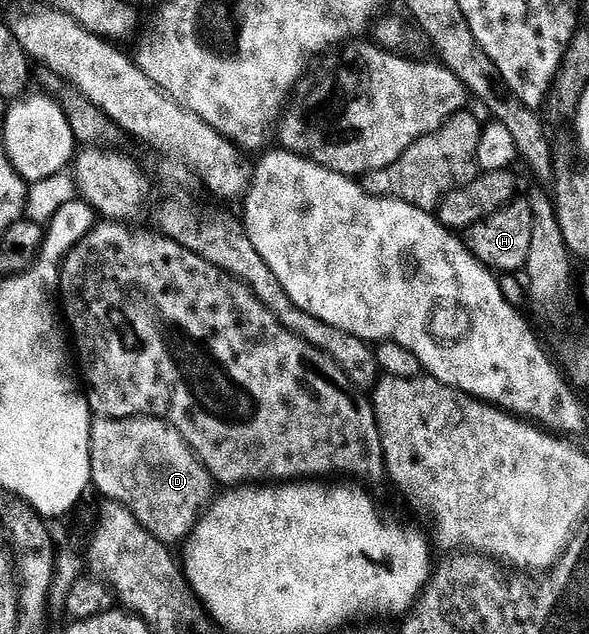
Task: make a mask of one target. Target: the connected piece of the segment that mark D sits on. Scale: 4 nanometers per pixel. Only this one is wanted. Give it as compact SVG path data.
M98 419L91 429L92 486L108 502L125 507L159 542L184 544L214 498L215 481L185 444L185 439L162 419Z

